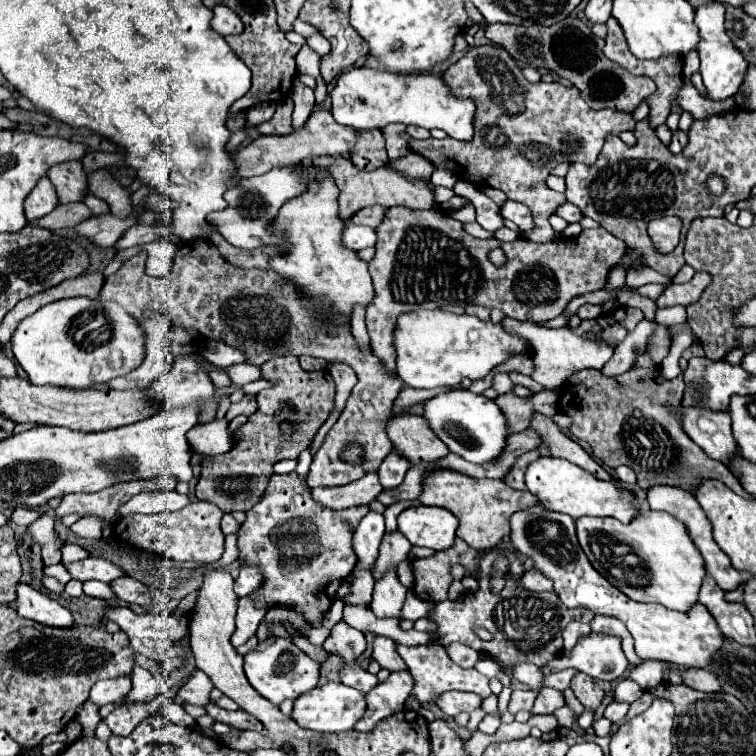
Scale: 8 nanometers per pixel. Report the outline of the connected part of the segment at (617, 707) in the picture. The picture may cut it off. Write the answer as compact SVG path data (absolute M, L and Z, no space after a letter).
M613 701L613 703L609 703L607 709L605 709L605 717L607 717L611 723L619 723L619 721L625 717L627 709L629 709L627 703L617 703L617 701Z

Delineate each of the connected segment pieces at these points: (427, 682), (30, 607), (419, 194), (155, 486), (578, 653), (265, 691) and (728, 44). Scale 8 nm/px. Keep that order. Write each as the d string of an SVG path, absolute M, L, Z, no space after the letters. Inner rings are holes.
M427 643L427 645L415 645L415 647L399 645L397 653L405 659L405 663L409 667L409 673L415 679L415 687L413 687L411 695L415 695L421 703L437 701L441 693L451 691L451 689L471 691L471 693L477 693L481 697L489 697L491 695L489 679L485 675L481 675L477 669L463 669L457 663L453 663L451 657L447 655L447 649L441 643Z
M23 581L17 583L15 603L17 603L15 611L21 617L27 617L37 623L51 625L51 627L71 627L73 625L73 617L65 607L61 607L55 599L49 599L47 595L33 589L29 583L23 583Z
M315 157L313 161L315 167L325 167L331 177L335 179L335 185L339 187L341 195L339 195L339 213L343 219L349 219L355 211L367 207L367 205L375 205L379 203L381 207L393 207L393 205L405 205L411 209L427 209L427 207L437 207L433 205L433 193L431 187L425 181L413 183L407 181L401 173L389 169L389 167L379 167L373 171L359 171L351 159L345 157Z
M155 477L155 479L137 479L129 483L115 483L97 493L71 493L61 499L61 505L55 509L59 517L75 513L79 517L99 517L103 521L103 535L109 535L109 525L113 523L119 507L127 503L133 495L141 491L173 491L177 487L175 477Z
M589 633L581 637L571 651L563 651L555 657L545 671L561 671L567 667L587 673L595 681L617 681L623 677L629 663L621 651L619 637Z
M273 637L255 647L245 655L245 675L251 687L263 695L265 699L273 701L275 705L283 703L283 699L297 699L299 695L311 691L319 681L319 663L313 661L307 653L303 653L293 641Z
M715 1L697 7L695 23L699 25L701 31L701 41L699 41L699 57L701 57L701 75L703 83L707 87L709 99L727 99L739 91L739 85L747 73L749 63L745 61L743 53L733 45L733 41L725 33L725 11L723 5L715 5Z

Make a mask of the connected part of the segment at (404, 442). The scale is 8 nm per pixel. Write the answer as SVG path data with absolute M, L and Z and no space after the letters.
M399 415L387 419L387 437L393 443L393 451L405 457L411 465L421 461L435 461L449 453L447 445L423 423L419 415Z

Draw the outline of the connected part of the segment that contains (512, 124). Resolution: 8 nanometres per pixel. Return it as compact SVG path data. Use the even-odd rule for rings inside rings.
M481 45L481 47L471 47L457 63L453 63L445 73L443 73L443 81L447 83L451 95L455 95L457 99L473 99L475 101L475 135L471 141L457 141L451 137L445 139L413 139L411 135L403 133L401 137L407 141L409 149L421 157L425 157L427 161L431 161L435 165L435 169L447 169L451 171L457 179L481 185L481 187L495 187L501 189L509 199L521 201L531 209L533 215L533 223L535 227L531 231L521 231L521 235L529 241L535 243L545 243L551 241L555 237L555 231L551 229L547 217L555 211L557 205L561 205L565 201L563 193L557 193L553 189L549 189L549 185L545 183L545 179L551 175L551 171L567 161L567 163L595 163L601 147L603 147L603 139L607 133L619 135L621 131L633 131L635 129L635 117L633 113L625 113L625 111L617 111L617 109L601 109L595 111L591 107L587 107L587 103L583 101L581 93L571 85L565 87L561 83L529 83L527 79L523 79L521 75L521 67L517 65L517 61L507 55L507 51L503 51L503 47L499 45Z

